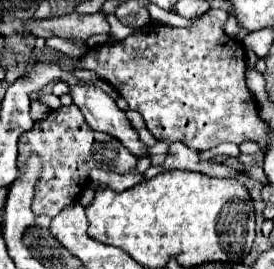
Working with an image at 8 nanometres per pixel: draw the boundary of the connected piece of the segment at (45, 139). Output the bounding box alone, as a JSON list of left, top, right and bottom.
[18,105,136,217]

